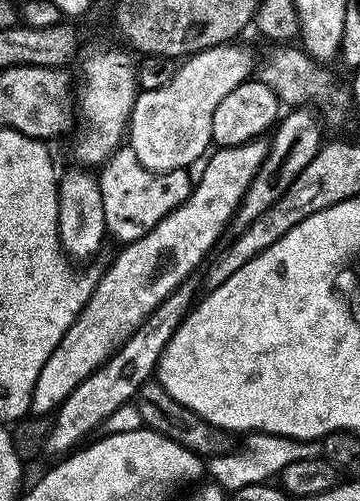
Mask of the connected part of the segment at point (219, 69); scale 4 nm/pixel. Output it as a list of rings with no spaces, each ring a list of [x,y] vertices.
[[[240,46],[215,47],[191,56],[166,89],[137,94],[130,124],[130,147],[142,166],[156,172],[192,169],[209,154],[218,105],[222,105],[238,85],[249,82],[258,67],[255,57]]]

